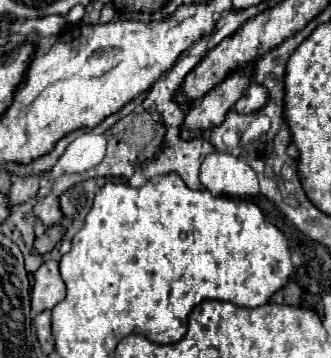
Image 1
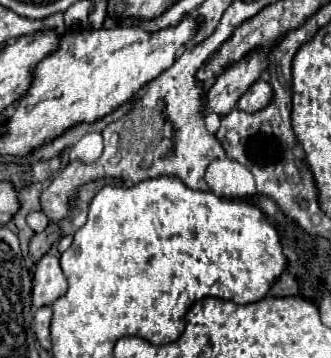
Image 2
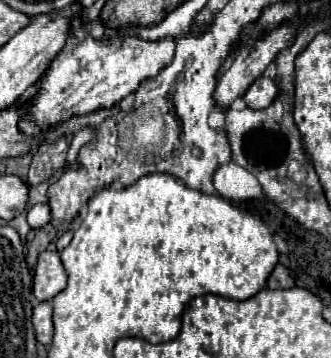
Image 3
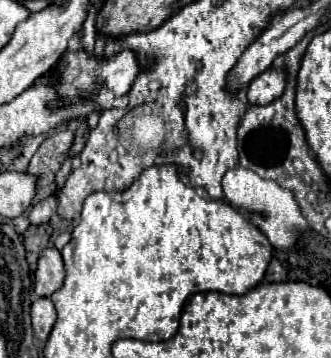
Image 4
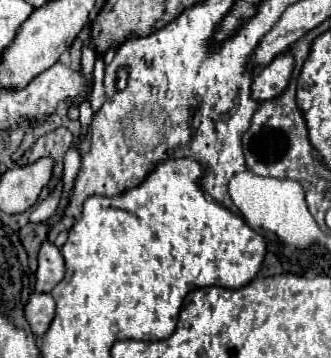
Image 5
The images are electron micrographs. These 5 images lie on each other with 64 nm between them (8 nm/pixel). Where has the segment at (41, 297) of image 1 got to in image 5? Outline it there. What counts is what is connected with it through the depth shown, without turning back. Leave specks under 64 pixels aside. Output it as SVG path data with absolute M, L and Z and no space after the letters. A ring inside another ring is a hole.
M48 240L40 246L38 270L36 270L36 292L52 292L52 288L64 278L64 258L60 250Z

